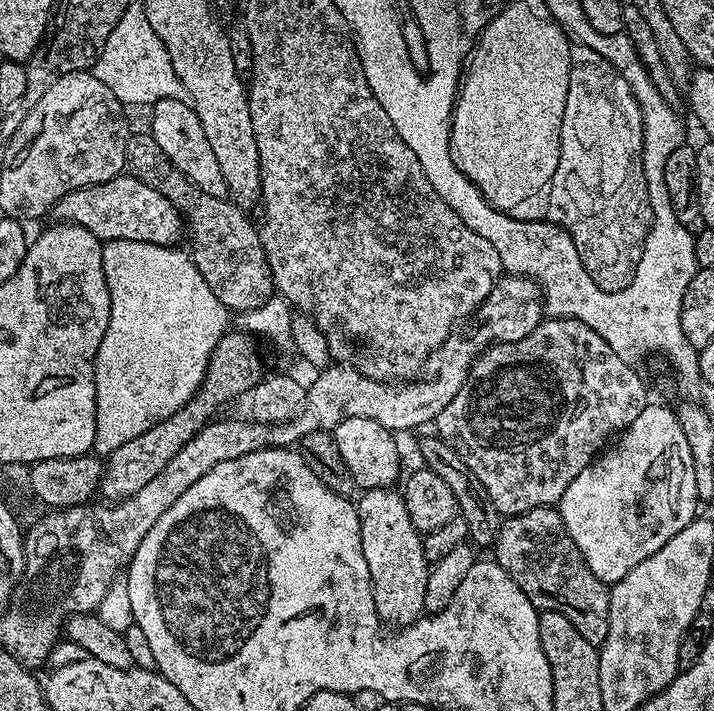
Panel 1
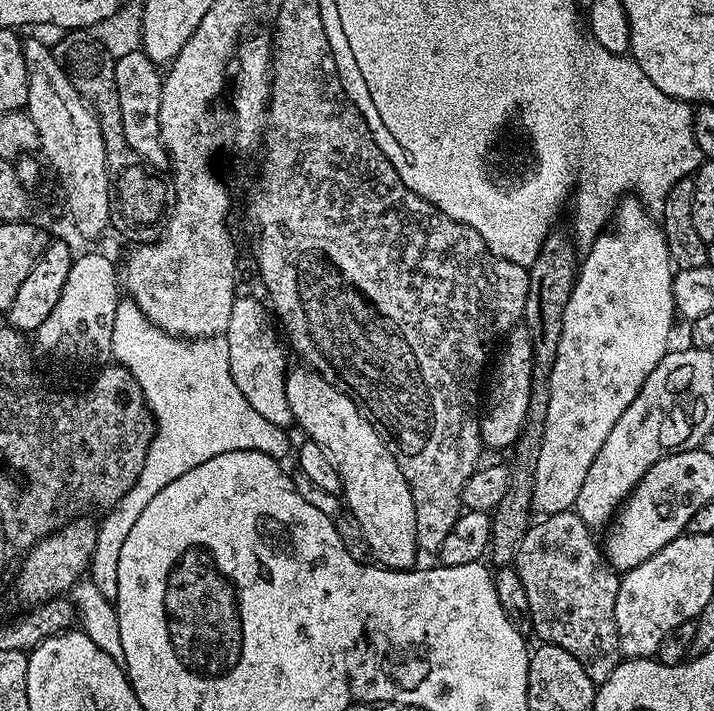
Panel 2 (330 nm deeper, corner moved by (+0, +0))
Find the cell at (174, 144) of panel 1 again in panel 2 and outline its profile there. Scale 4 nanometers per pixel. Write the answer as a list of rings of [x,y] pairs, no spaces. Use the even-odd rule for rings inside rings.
[[[124,50],[121,53],[121,56],[117,55],[115,57],[116,69],[114,70],[114,82],[118,82],[118,103],[122,106],[122,134],[126,134],[126,142],[130,146],[130,150],[134,150],[134,154],[138,154],[149,169],[167,169],[170,161],[168,151],[164,148],[164,143],[160,137],[160,123],[158,122],[160,86],[162,83],[161,69],[143,50]]]

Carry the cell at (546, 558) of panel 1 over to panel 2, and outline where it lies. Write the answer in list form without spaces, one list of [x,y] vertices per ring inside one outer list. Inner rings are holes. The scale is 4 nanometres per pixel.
[[[574,510],[537,519],[518,546],[514,567],[518,578],[522,578],[522,586],[526,586],[526,598],[530,598],[532,632],[537,636],[537,641],[570,650],[570,654],[582,662],[582,670],[586,670],[586,674],[590,674],[590,678],[599,686],[610,678],[610,674],[614,674],[622,659],[618,626],[614,618],[620,576],[608,563],[598,540],[592,536],[595,536],[593,529],[588,528]]]

